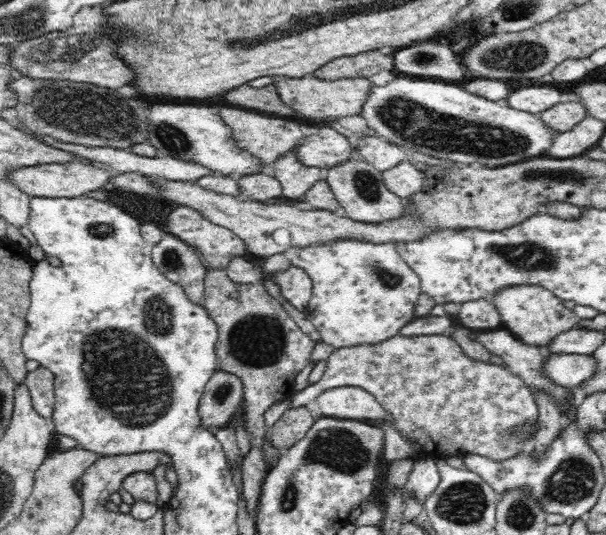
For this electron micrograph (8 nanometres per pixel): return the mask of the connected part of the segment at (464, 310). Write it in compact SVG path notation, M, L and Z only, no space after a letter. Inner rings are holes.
M474 300L460 306L458 316L461 324L478 331L494 330L502 327L502 317L492 300Z

